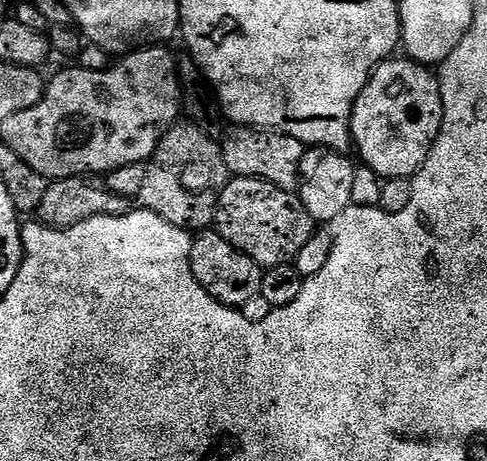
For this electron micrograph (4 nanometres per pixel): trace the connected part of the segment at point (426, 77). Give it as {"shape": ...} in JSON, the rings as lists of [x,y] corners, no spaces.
{"shape":[[[390,56],[380,62],[353,105],[353,146],[378,174],[378,179],[408,178],[420,170],[443,124],[443,100],[438,75],[408,57]]]}

